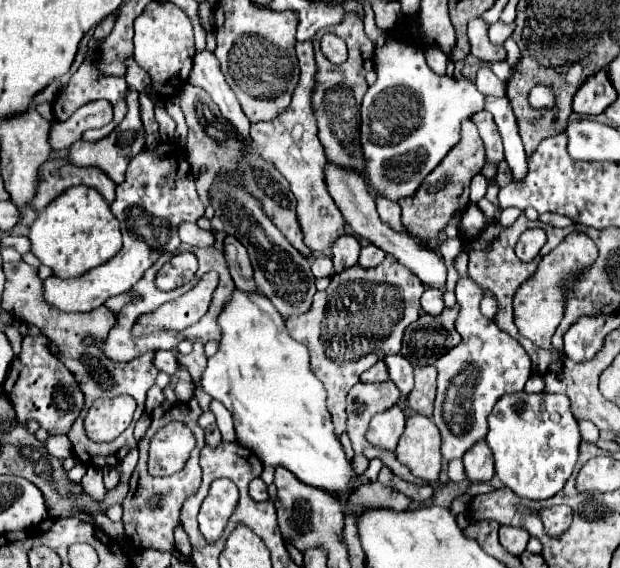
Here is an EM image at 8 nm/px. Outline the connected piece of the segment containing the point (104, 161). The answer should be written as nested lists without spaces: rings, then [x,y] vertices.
[[[128,90],[126,92],[126,104],[128,104],[128,112],[126,118],[120,122],[120,126],[110,132],[106,138],[98,140],[98,142],[84,142],[78,140],[74,142],[74,146],[70,146],[66,160],[74,166],[92,166],[92,168],[100,168],[104,174],[108,174],[108,178],[116,184],[120,184],[124,180],[124,170],[130,162],[132,156],[136,156],[138,152],[142,152],[144,148],[144,128],[140,122],[140,112],[138,112],[138,92],[136,90]]]

